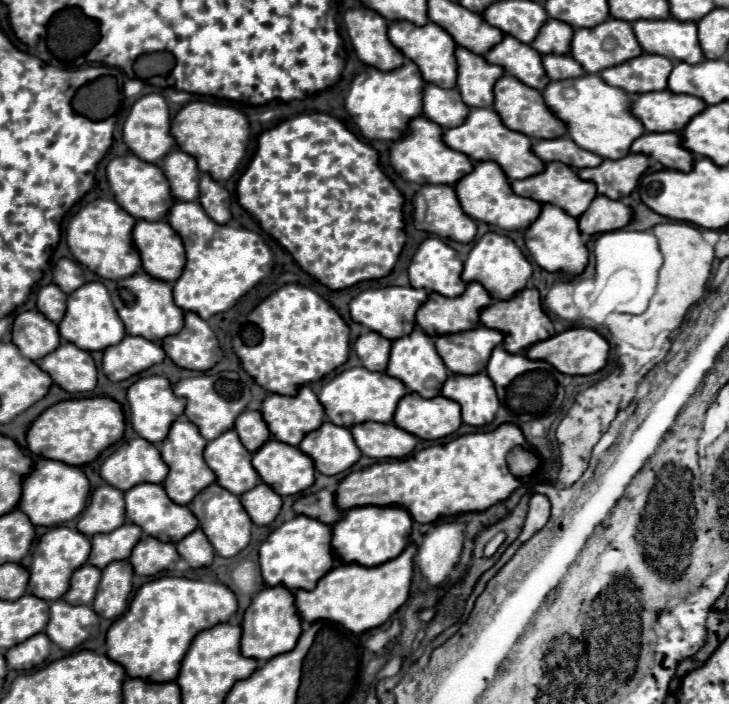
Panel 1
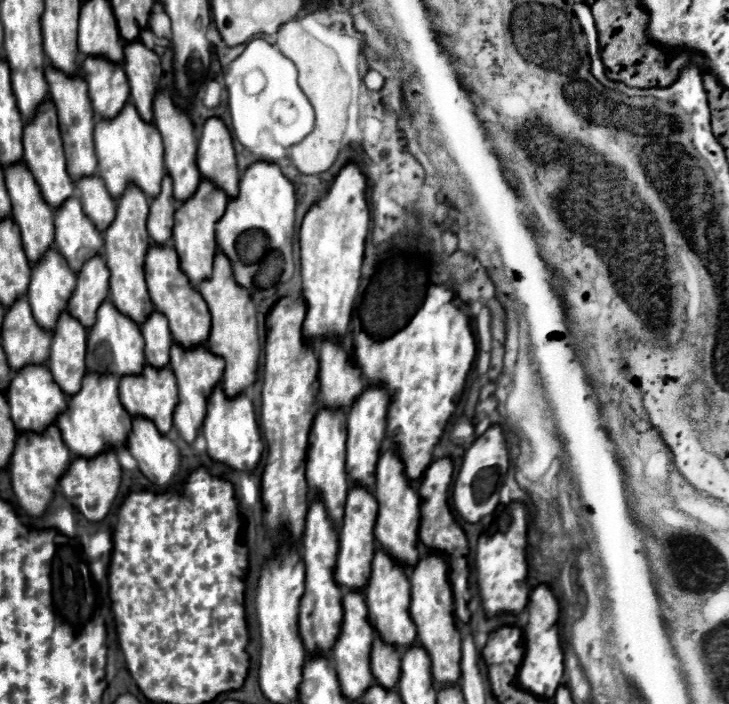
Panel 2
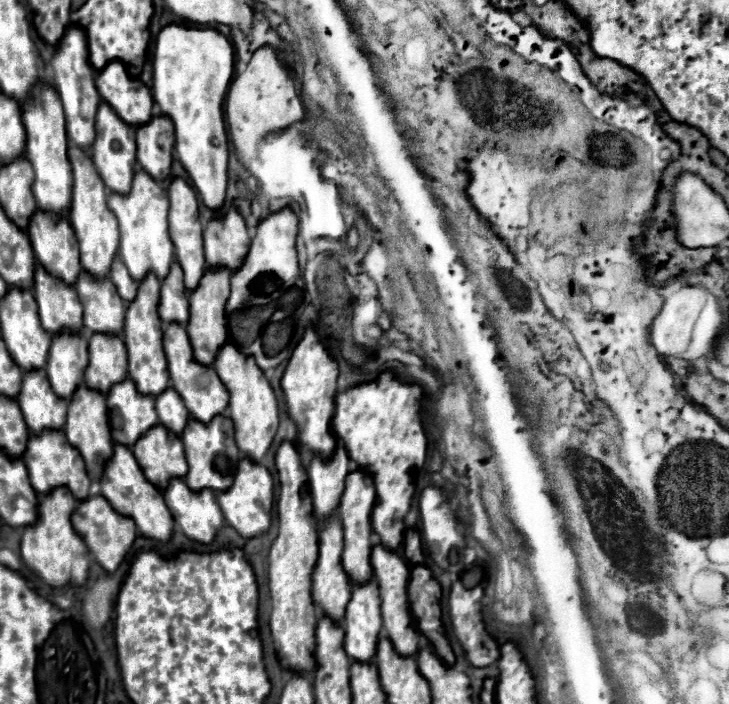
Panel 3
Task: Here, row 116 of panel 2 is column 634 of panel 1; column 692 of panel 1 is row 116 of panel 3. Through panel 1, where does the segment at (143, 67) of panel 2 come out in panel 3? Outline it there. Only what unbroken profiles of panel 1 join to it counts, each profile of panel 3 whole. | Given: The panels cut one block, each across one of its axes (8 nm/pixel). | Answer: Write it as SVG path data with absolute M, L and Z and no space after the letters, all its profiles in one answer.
M166 116L152 118L148 128L136 130L136 162L154 180L166 180L172 168L174 126Z

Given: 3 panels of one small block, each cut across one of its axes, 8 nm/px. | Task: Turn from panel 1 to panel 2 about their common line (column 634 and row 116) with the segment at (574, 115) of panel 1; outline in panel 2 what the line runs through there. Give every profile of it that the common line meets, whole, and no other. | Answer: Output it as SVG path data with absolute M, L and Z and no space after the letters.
M126 102L122 112L112 120L100 120L94 126L94 148L98 158L98 170L96 174L104 180L110 196L114 200L120 200L124 190L130 182L134 182L148 200L154 200L160 192L162 178L164 178L164 150L162 150L162 138L154 124L142 122L140 114L136 112L132 102Z

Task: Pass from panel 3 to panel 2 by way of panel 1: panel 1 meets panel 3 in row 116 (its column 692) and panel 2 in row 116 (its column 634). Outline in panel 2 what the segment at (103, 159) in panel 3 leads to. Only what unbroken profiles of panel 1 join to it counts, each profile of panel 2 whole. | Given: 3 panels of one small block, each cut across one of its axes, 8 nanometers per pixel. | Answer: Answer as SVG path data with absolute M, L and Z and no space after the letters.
M88 56L82 62L82 70L82 78L88 84L88 96L92 100L94 112L108 120L118 116L124 104L130 100L130 88L124 68L104 58Z

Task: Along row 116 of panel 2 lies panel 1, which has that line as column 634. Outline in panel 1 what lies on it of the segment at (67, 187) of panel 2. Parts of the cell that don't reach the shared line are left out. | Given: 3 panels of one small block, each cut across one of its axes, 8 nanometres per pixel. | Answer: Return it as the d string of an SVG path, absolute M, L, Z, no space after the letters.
M610 18L594 28L580 28L574 32L574 38L572 38L572 58L576 62L582 64L582 68L590 74L600 74L604 68L612 68L616 64L622 64L626 60L632 60L636 56L640 56L644 50L642 46L638 44L636 36L634 36L634 30L632 30L632 24L630 22L624 22L624 20L616 20L616 18Z

